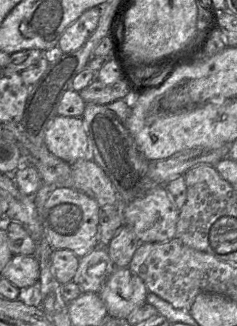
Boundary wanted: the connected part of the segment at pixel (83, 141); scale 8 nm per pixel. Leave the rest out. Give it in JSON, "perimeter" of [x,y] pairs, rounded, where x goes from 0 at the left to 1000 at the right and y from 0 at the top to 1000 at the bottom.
{"perimeter":[[[241,353],[190,405],[186,439],[211,469],[283,500],[384,488],[384,445],[342,359]]]}

